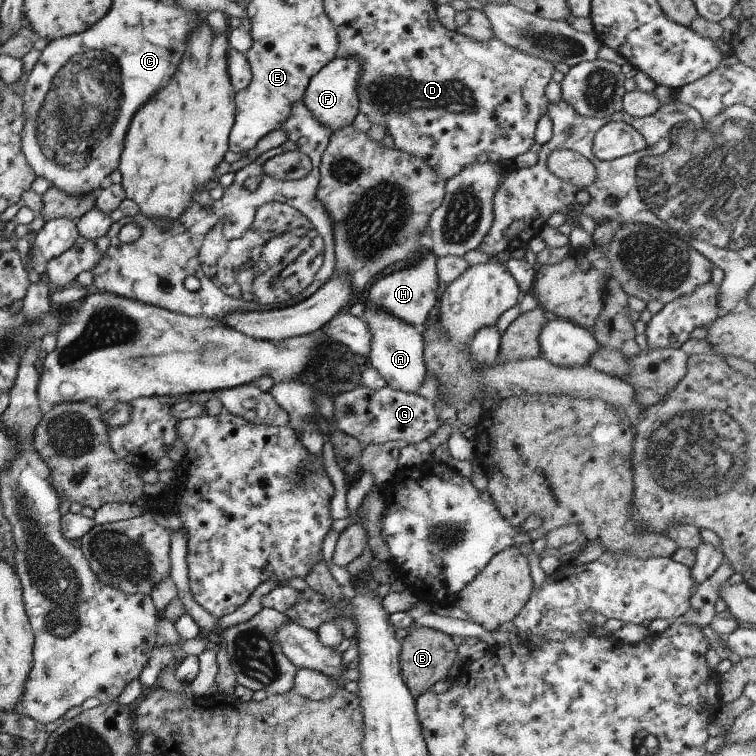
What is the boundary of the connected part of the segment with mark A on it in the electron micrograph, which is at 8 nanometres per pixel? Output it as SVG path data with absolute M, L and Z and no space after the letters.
M363 303L361 320L368 326L371 335L368 352L368 366L375 369L386 382L387 387L406 393L418 394L424 374L427 372L422 355L424 344L421 330L399 320L396 316L382 311L369 303Z

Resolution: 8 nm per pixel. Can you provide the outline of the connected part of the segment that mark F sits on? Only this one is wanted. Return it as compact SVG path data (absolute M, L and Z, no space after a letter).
M333 58L309 79L302 94L301 101L309 114L333 133L351 125L351 121L357 116L356 78L359 69L358 62L352 58Z

